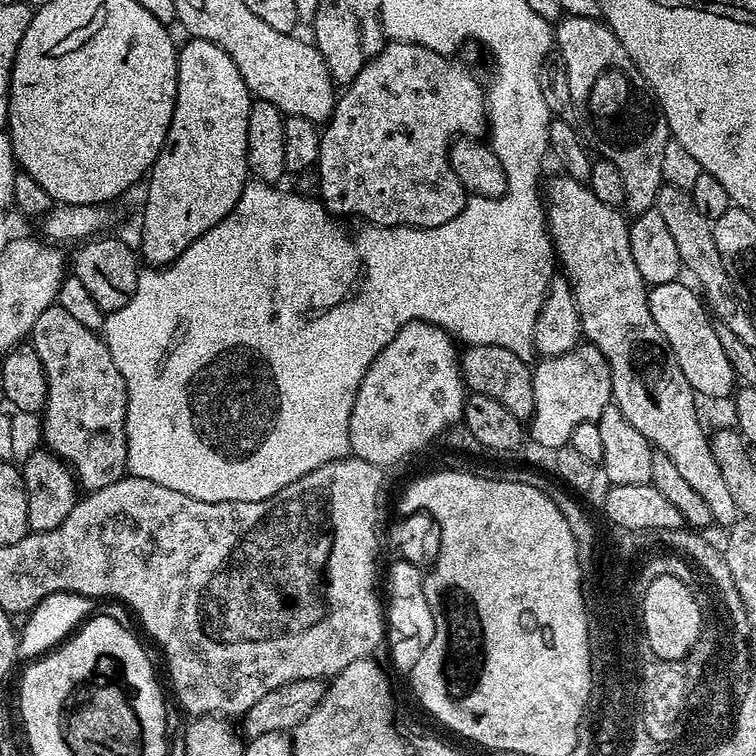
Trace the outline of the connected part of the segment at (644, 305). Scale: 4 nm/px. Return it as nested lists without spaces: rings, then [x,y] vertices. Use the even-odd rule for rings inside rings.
[[[567,178],[559,179],[552,180],[549,184],[547,181],[546,184],[548,234],[552,237],[559,271],[568,281],[576,299],[583,339],[594,345],[610,366],[614,406],[622,410],[626,422],[630,422],[634,430],[641,432],[655,451],[664,452],[674,462],[674,466],[681,471],[682,478],[706,501],[717,525],[735,524],[738,513],[734,498],[730,494],[730,486],[726,486],[726,478],[722,478],[722,470],[718,470],[718,462],[714,462],[709,433],[704,433],[704,428],[700,425],[700,412],[696,409],[698,397],[692,391],[690,382],[686,382],[686,374],[682,374],[682,366],[678,366],[678,358],[674,358],[670,342],[666,342],[662,330],[658,330],[654,314],[650,314],[649,285],[644,283],[642,274],[638,274],[638,266],[634,266],[634,254],[630,254],[629,221],[623,220],[617,209],[606,206],[606,202],[599,198],[594,198],[587,183]]]

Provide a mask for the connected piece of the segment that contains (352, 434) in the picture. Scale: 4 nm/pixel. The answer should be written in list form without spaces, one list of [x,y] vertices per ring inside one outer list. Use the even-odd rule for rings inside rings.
[[[421,320],[402,326],[378,358],[374,358],[358,386],[358,394],[350,410],[348,447],[351,455],[371,464],[396,464],[403,456],[412,456],[427,444],[439,441],[448,429],[461,423],[466,389],[464,375],[460,372],[460,358],[457,341],[446,330]]]

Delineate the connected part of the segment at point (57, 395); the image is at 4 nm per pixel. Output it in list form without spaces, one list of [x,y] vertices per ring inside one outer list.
[[[53,306],[34,322],[30,343],[38,358],[42,358],[42,370],[46,370],[48,397],[42,419],[47,451],[71,468],[77,485],[85,493],[118,482],[126,475],[128,467],[128,395],[126,382],[122,374],[118,374],[118,366],[114,366],[103,335],[86,330],[69,312]]]

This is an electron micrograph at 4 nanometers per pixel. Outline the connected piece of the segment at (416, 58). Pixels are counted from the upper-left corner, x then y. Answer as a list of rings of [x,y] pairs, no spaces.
[[[393,40],[385,43],[377,56],[354,78],[343,91],[339,93],[336,101],[336,108],[332,112],[331,118],[323,125],[320,134],[320,153],[316,159],[315,171],[320,171],[320,193],[319,199],[325,208],[337,218],[344,216],[361,216],[364,222],[372,226],[381,228],[433,228],[442,226],[442,222],[450,222],[450,218],[460,218],[461,212],[466,208],[466,193],[462,182],[458,182],[458,174],[450,166],[448,150],[452,146],[453,140],[457,138],[480,138],[485,135],[488,122],[486,111],[486,88],[482,83],[476,81],[476,76],[468,68],[463,68],[456,61],[456,58],[449,58],[430,50],[426,46],[417,44],[407,44],[401,40]]]

